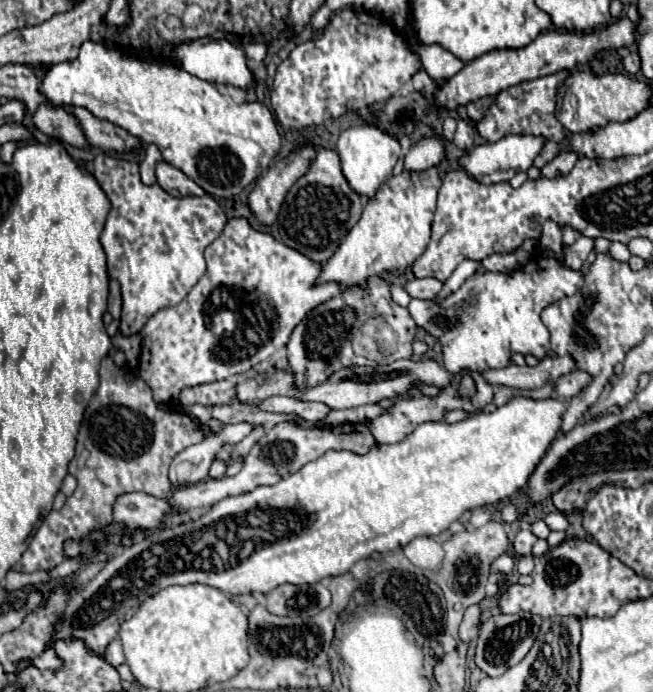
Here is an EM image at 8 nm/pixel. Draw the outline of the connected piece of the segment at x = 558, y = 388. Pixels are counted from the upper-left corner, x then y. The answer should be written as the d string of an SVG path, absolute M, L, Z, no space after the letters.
M573 370L555 382L555 392L559 394L559 398L571 398L581 392L585 384L589 384L589 374L583 370Z

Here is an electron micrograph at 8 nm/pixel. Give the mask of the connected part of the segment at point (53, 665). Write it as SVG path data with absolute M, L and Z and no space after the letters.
M47 648L39 658L35 658L31 664L35 664L37 668L51 668L51 670L57 670L61 666L61 660L57 660L53 648Z

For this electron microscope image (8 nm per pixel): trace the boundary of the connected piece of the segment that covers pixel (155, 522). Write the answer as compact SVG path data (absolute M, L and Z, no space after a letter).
M145 492L121 494L113 504L115 522L123 522L129 528L141 528L147 532L155 532L161 524L161 518L169 512L171 508L165 500L153 498Z

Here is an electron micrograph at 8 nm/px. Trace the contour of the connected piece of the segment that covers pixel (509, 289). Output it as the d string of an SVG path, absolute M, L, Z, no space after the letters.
M545 254L533 256L521 268L513 272L477 272L463 282L463 286L449 294L445 300L411 300L407 310L415 324L423 328L427 334L435 336L443 346L443 368L451 374L457 372L487 372L509 366L511 354L533 354L539 360L545 358L549 348L549 330L541 322L541 308L545 304L553 304L565 296L573 296L583 286L583 272L567 268L561 260L549 258Z

